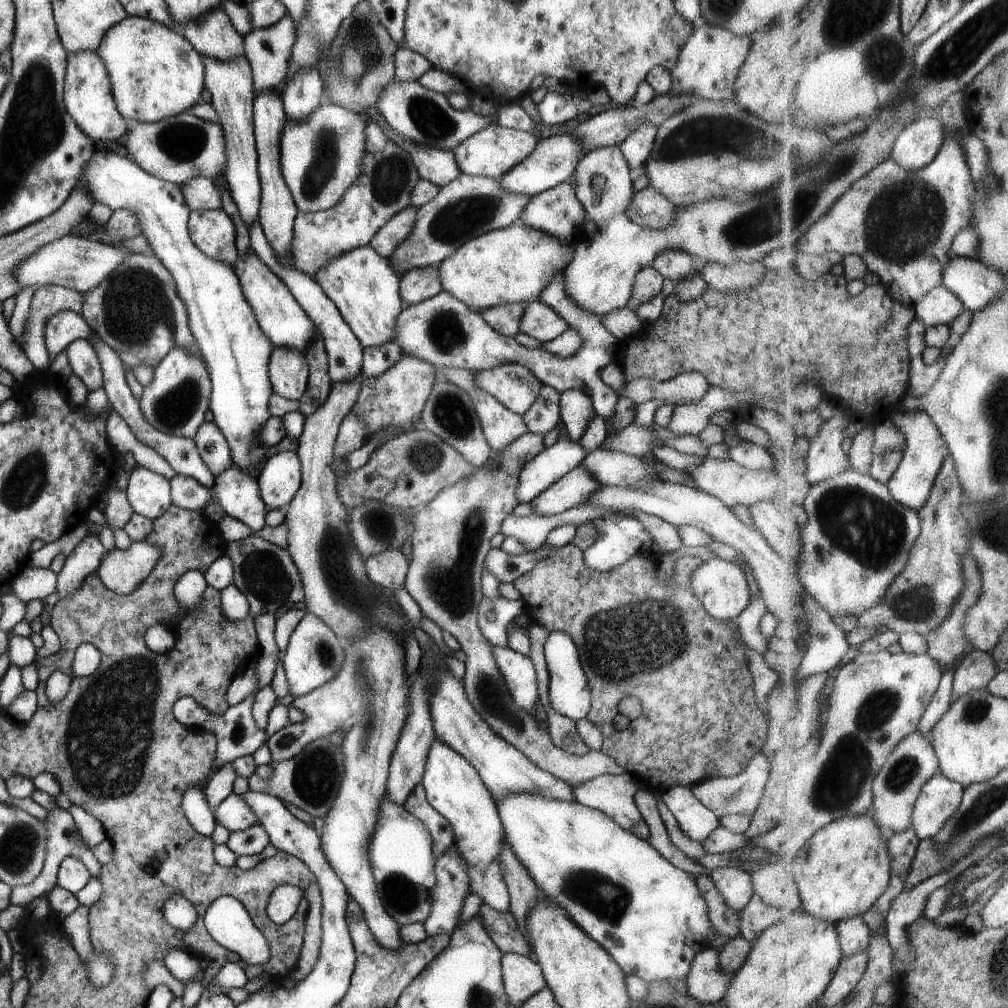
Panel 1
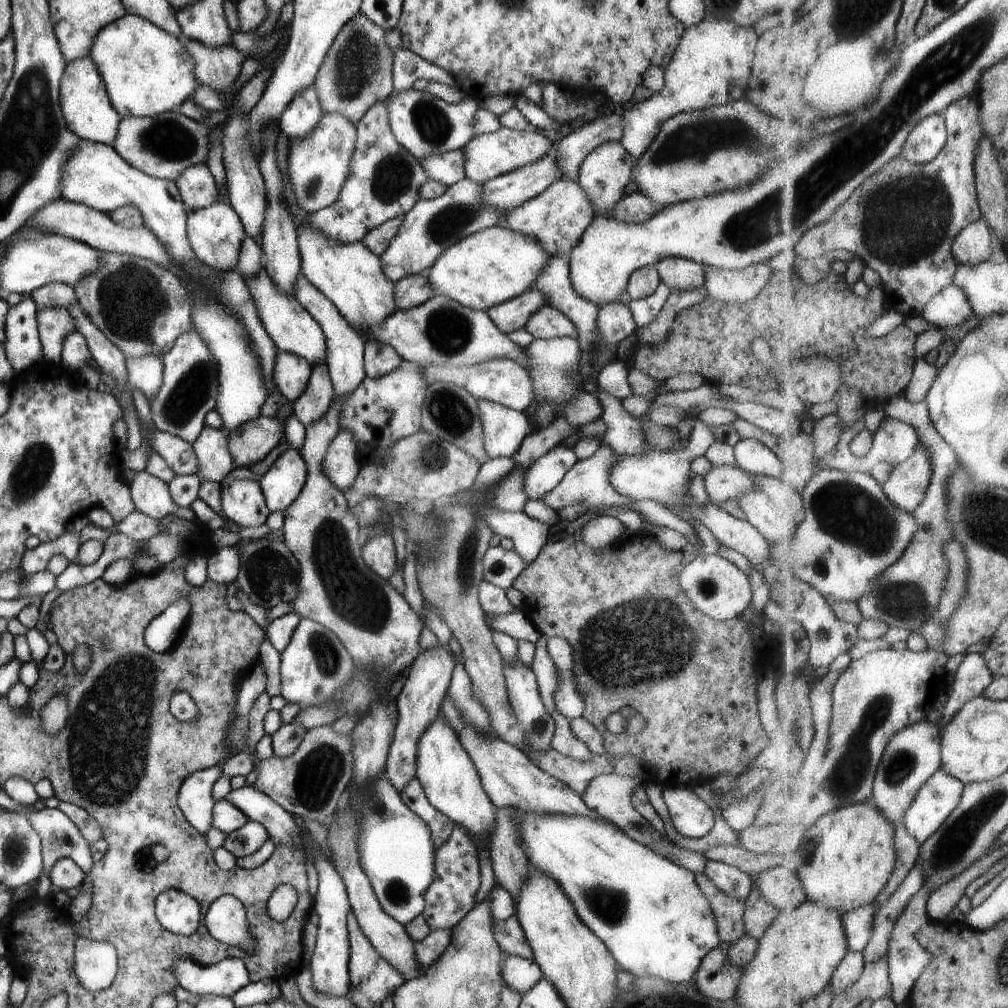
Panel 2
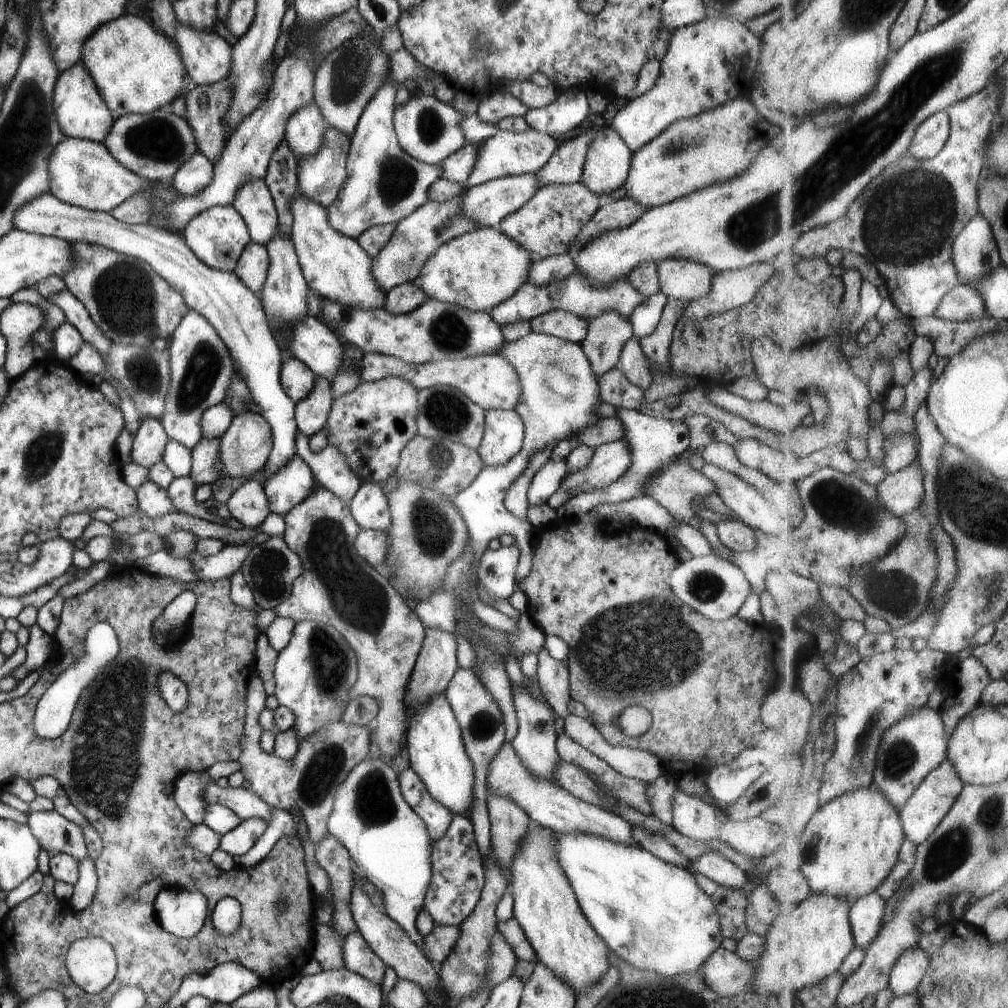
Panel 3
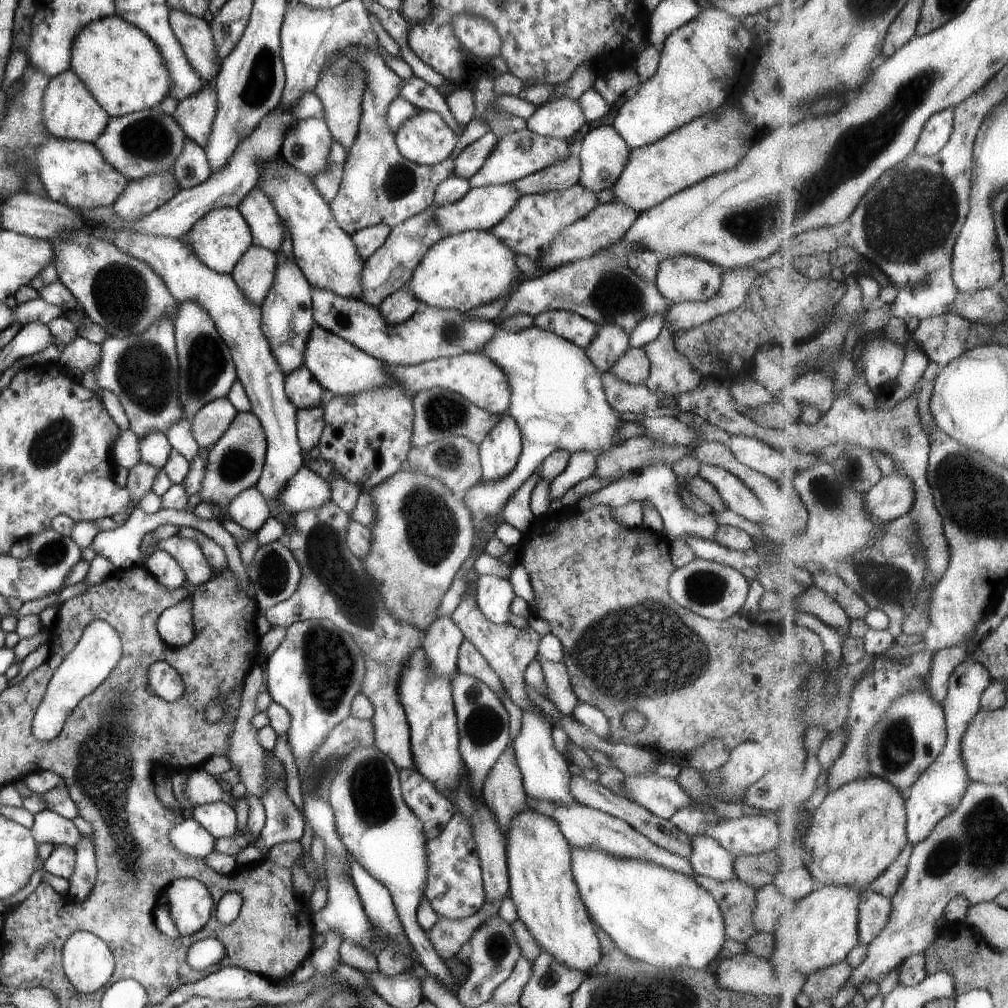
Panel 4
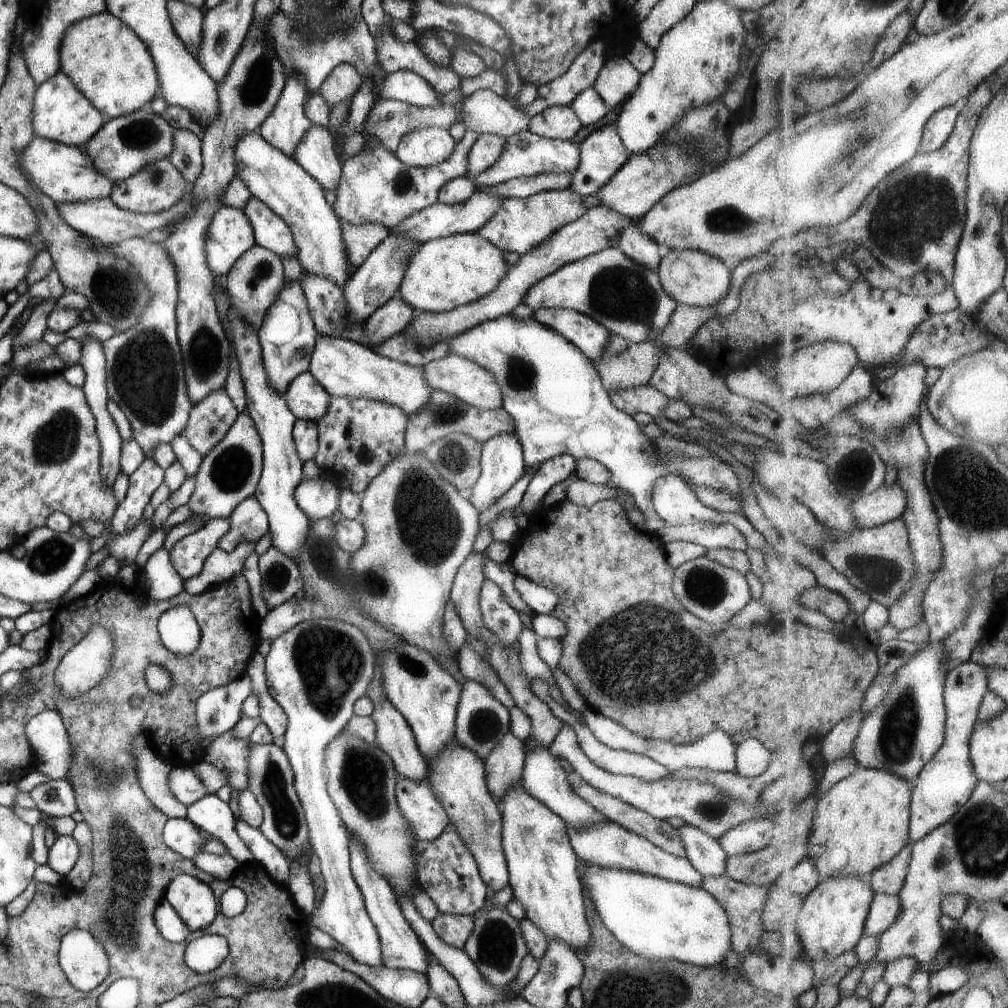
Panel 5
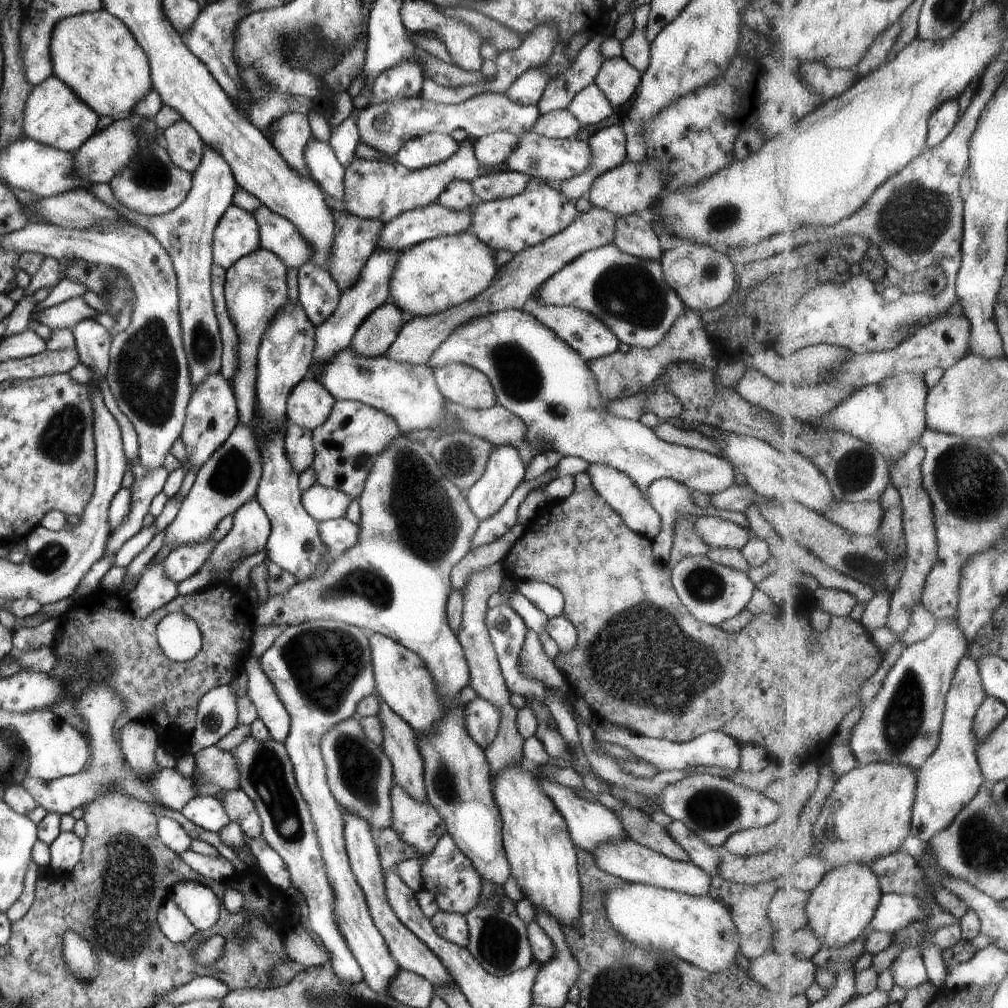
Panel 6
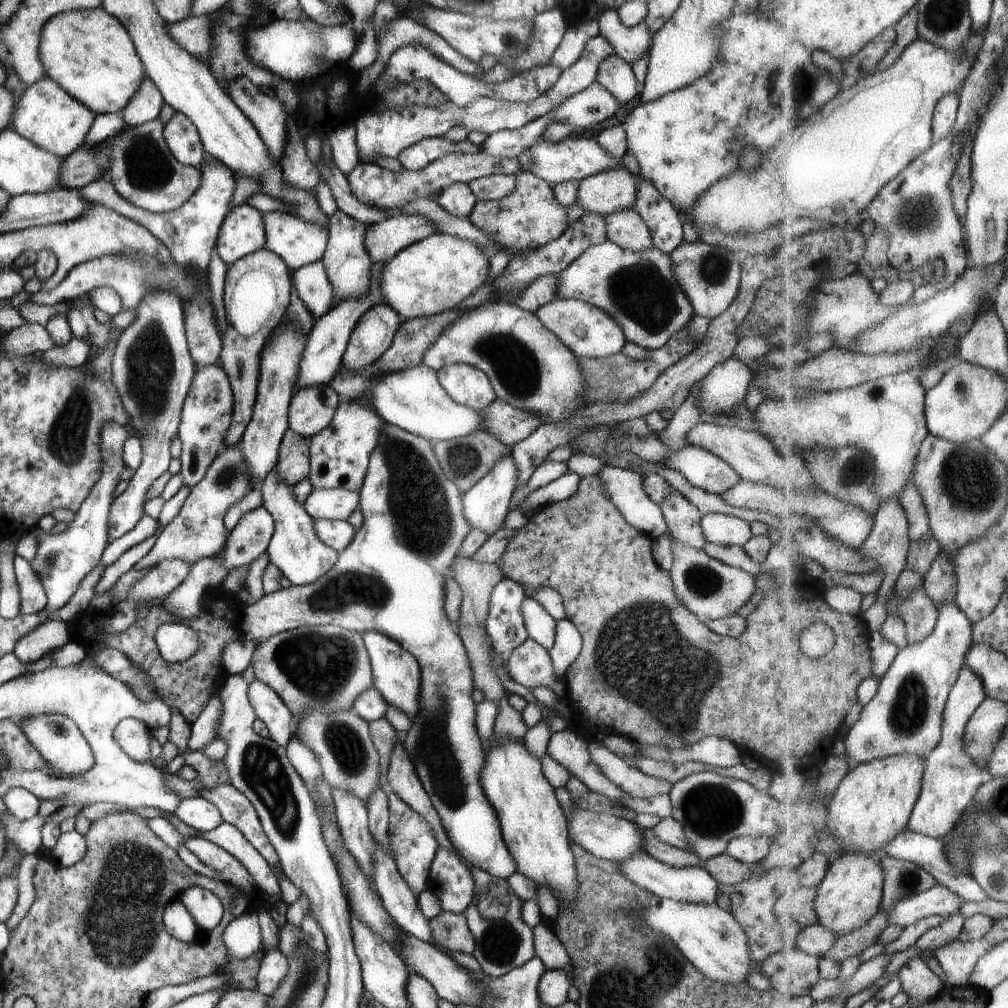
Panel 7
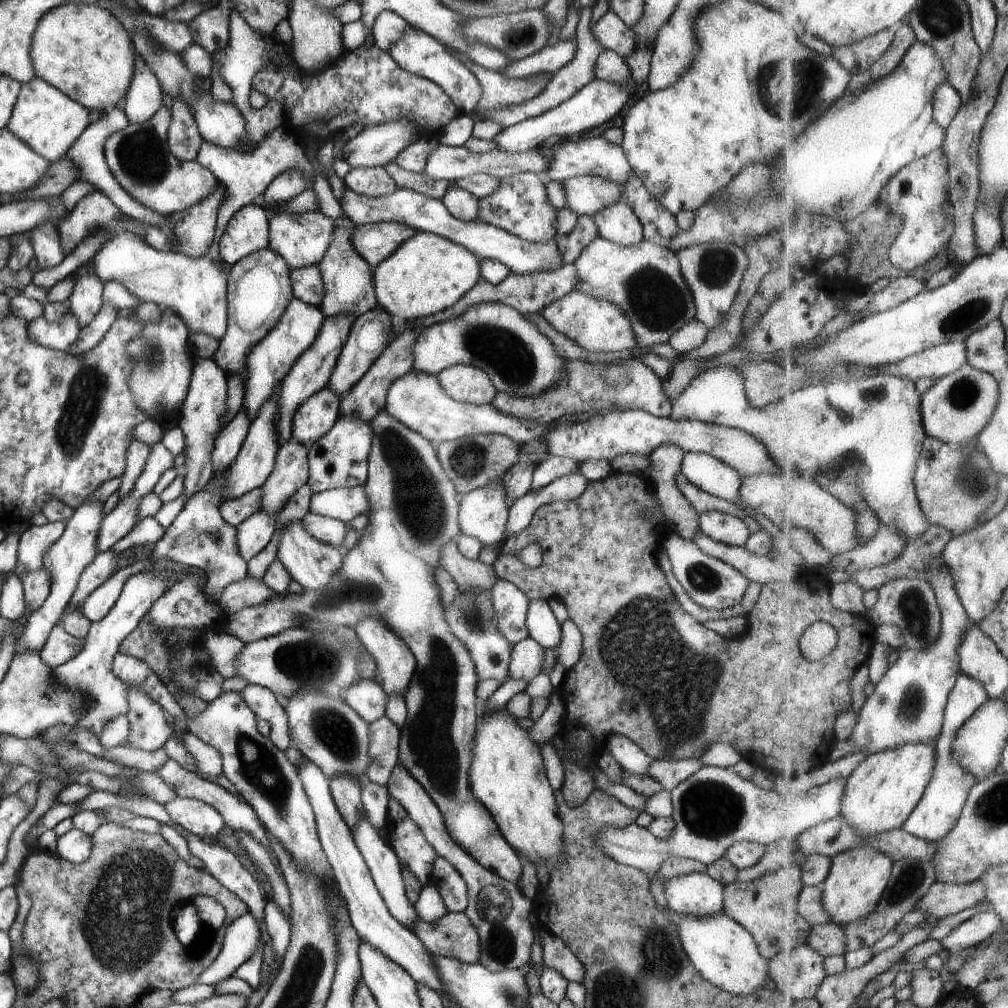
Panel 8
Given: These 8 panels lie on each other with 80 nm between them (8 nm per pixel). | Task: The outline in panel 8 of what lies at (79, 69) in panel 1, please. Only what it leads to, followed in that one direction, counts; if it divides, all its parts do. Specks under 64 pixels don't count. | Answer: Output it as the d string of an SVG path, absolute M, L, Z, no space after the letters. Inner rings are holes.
M33 77L30 81L20 84L11 116L4 128L45 160L53 163L69 150L89 123L88 109L65 96L46 80Z

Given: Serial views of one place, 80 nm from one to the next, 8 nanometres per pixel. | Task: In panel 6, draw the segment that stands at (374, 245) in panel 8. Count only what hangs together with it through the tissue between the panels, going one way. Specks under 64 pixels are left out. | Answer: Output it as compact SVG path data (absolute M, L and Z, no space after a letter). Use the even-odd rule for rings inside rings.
M477 200L466 206L466 209L460 211L449 210L436 202L424 207L411 209L398 214L389 222L382 223L381 232L376 242L376 247L384 249L403 251L408 247L419 244L424 240L435 238L441 235L452 235L458 232L466 231L471 222L471 215L476 207Z

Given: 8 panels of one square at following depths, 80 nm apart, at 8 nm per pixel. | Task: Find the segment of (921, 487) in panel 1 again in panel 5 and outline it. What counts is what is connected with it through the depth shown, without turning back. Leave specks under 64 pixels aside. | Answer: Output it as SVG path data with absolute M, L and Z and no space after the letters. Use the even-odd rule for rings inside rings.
M885 482L875 492L856 499L854 511L858 528L872 529L903 516L906 494L898 483L889 486Z

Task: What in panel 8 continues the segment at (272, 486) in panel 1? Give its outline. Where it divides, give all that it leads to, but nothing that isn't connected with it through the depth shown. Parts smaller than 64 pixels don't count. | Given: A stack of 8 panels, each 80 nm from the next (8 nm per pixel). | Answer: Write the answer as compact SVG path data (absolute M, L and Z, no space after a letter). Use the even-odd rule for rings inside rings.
M362 485L337 487L313 493L310 496L308 512L335 518L347 524L357 513L367 513L368 503Z

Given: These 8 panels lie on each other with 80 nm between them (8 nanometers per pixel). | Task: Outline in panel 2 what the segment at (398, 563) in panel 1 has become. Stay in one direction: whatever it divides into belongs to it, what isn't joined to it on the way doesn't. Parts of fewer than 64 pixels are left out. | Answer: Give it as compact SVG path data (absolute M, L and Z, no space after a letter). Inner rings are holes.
M390 534L361 540L360 556L367 568L378 577L388 581L389 576L395 572L395 549Z

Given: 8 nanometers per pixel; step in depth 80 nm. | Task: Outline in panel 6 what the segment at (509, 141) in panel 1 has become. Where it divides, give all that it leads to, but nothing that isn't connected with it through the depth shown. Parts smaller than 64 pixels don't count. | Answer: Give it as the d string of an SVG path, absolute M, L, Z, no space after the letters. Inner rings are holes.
M532 130L525 131L518 135L518 141L504 160L503 171L513 171L526 174L530 178L541 181L550 180L558 185L562 180L571 178L588 167L590 159L590 150L585 140L569 139L552 139Z

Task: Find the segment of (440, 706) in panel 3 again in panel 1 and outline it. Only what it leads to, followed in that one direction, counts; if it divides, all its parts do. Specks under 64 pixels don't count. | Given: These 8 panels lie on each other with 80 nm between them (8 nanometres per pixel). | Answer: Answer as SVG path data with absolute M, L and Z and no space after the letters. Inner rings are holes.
M436 737L430 743L420 780L427 802L452 826L452 846L466 864L468 892L475 893L493 910L508 911L508 890L497 858L504 832L491 793L477 771L452 748Z

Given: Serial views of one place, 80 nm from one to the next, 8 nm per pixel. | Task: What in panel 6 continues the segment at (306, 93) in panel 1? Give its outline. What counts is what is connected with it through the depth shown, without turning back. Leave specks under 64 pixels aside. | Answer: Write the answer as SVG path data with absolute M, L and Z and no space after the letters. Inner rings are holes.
M311 136L305 143L302 152L310 176L318 184L325 196L333 197L340 206L342 202L342 162L334 155L328 141L321 141Z

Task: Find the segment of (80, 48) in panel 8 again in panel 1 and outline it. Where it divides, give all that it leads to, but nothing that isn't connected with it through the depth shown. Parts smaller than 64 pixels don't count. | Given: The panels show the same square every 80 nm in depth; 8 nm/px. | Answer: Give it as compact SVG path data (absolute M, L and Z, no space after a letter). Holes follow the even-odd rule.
M127 15L106 30L95 52L106 66L117 112L131 122L152 123L189 110L204 88L200 54L179 32L160 22Z

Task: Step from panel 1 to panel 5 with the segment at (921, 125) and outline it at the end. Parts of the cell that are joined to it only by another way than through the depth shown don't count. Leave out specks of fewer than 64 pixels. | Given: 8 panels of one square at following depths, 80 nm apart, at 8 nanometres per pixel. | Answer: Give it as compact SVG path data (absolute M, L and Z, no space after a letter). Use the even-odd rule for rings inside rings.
M956 105L938 110L925 127L921 152L935 152L945 146L953 129L956 128L956 122L959 117L960 109Z

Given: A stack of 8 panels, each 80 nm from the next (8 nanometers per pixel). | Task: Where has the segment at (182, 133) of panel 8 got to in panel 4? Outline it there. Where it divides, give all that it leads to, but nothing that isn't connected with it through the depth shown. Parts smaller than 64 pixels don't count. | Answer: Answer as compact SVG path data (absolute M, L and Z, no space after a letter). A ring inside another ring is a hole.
M186 138L171 170L178 188L188 189L201 184L211 173L204 150Z

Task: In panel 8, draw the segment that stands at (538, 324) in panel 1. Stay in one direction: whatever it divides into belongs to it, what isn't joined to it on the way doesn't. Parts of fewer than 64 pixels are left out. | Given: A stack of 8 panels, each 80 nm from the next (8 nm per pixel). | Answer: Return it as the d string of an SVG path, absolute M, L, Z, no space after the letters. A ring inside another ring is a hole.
M569 291L561 298L544 306L538 312L557 332L572 340L577 346L589 352L613 352L630 350L637 346L634 341L629 319L620 307L607 301Z

